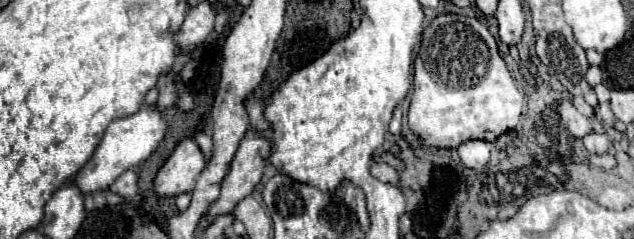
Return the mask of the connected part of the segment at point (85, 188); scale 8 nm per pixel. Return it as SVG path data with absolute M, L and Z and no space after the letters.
M145 106L131 116L113 120L109 124L109 128L105 130L105 136L103 136L101 144L97 146L95 154L73 176L73 182L77 182L77 186L81 186L81 194L85 194L85 196L95 194L95 192L105 192L115 182L115 178L119 178L127 168L143 164L155 152L155 148L161 144L163 136L165 136L165 120L163 120L161 110L157 110L153 106Z

